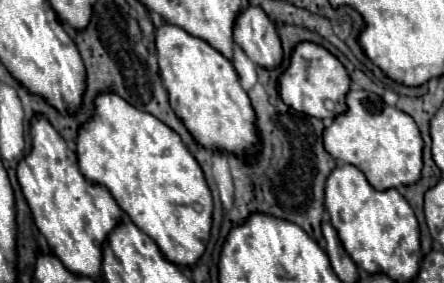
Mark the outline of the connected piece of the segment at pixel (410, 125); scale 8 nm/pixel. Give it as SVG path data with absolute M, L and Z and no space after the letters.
M351 89L345 101L347 109L323 131L323 145L327 151L337 161L355 165L363 171L367 181L379 191L415 183L423 167L423 139L415 121L401 109L387 105L383 99L377 99L375 93L365 89Z

